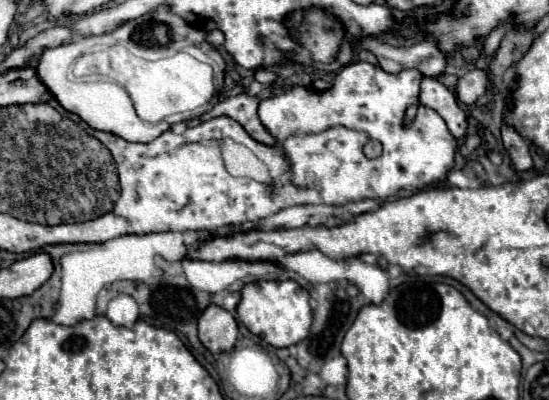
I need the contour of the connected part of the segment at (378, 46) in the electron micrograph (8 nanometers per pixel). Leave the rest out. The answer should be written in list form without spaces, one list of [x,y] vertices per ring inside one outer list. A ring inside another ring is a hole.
[[[374,35],[358,41],[356,49],[370,51],[378,57],[380,67],[388,73],[400,73],[402,69],[418,69],[426,77],[438,77],[446,65],[446,57],[438,51],[434,39],[424,39],[412,47],[392,47]]]

